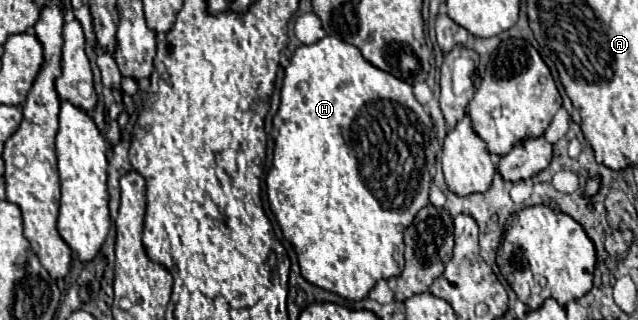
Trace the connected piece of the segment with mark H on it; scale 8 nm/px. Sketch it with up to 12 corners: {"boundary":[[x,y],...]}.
{"boundary":[[300,46],[268,200],[302,276],[398,276],[438,150],[412,86]]}

